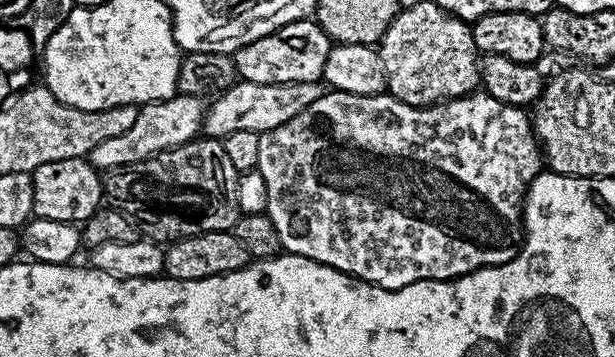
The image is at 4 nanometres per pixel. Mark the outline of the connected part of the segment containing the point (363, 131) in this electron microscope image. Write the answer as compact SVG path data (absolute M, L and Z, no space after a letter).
M331 89L323 92L316 104L308 104L308 108L300 112L300 116L292 116L288 124L280 124L280 128L267 130L258 139L258 171L260 176L264 176L264 188L268 188L265 213L270 215L272 224L276 224L276 232L280 232L283 251L316 260L320 264L328 264L340 272L354 275L359 282L370 282L385 290L399 290L420 280L447 282L449 278L459 278L485 266L499 266L510 262L518 255L524 241L522 208L526 200L526 190L544 170L542 148L534 136L534 128L527 111L520 106L504 104L485 92L466 94L462 98L449 98L447 102L420 107L404 104L393 98L389 92L376 96L356 96L343 90Z

